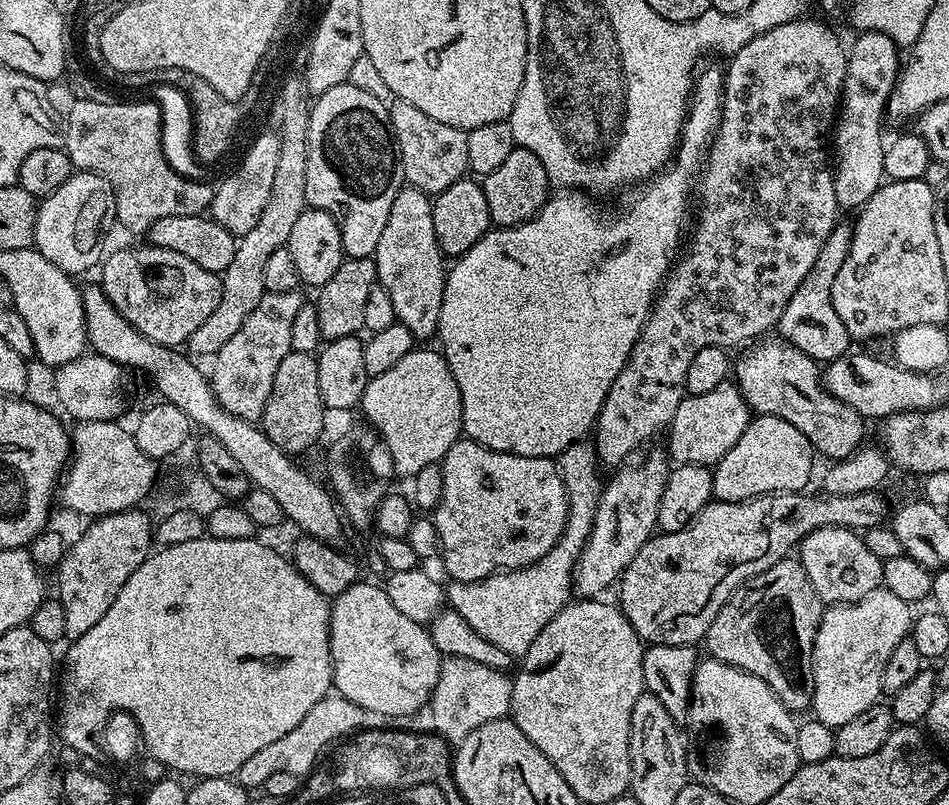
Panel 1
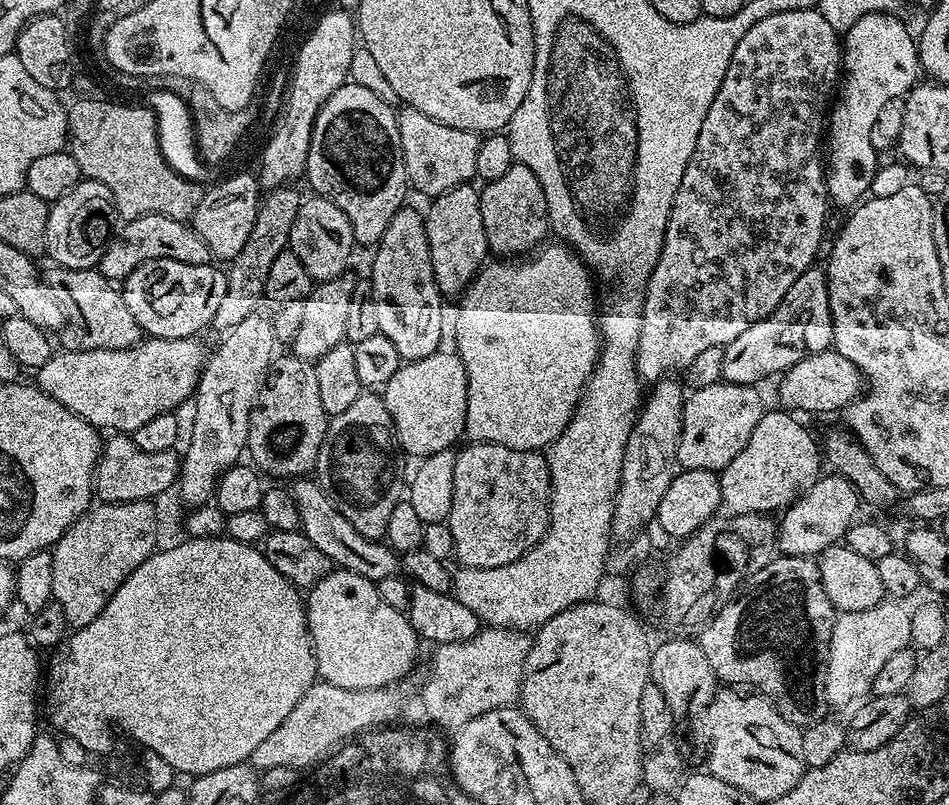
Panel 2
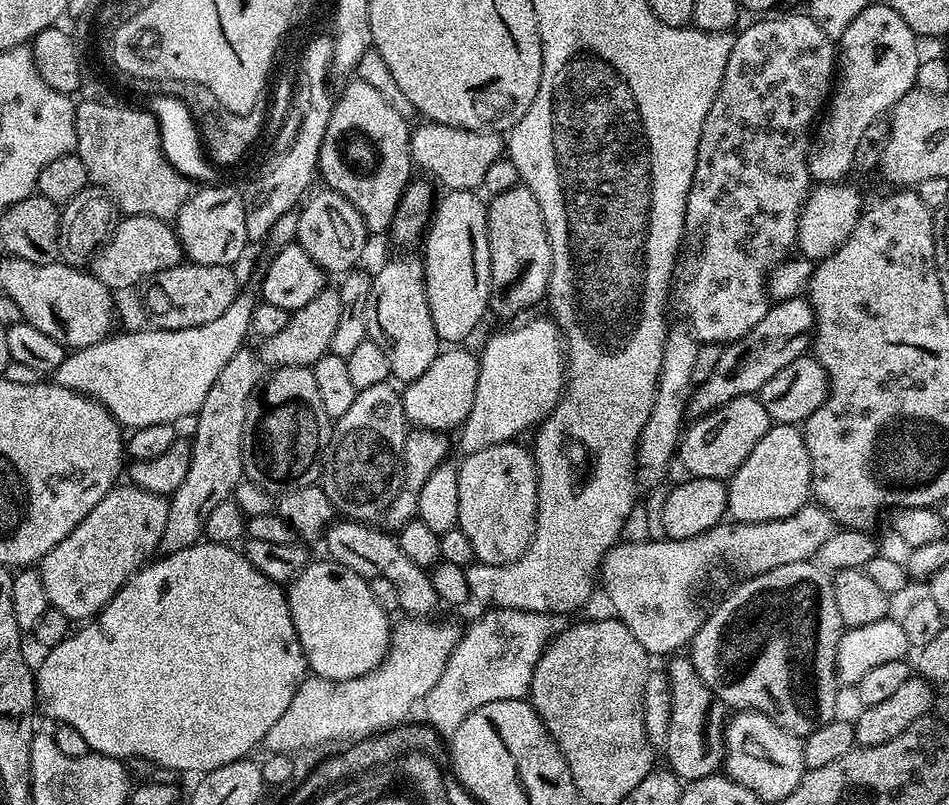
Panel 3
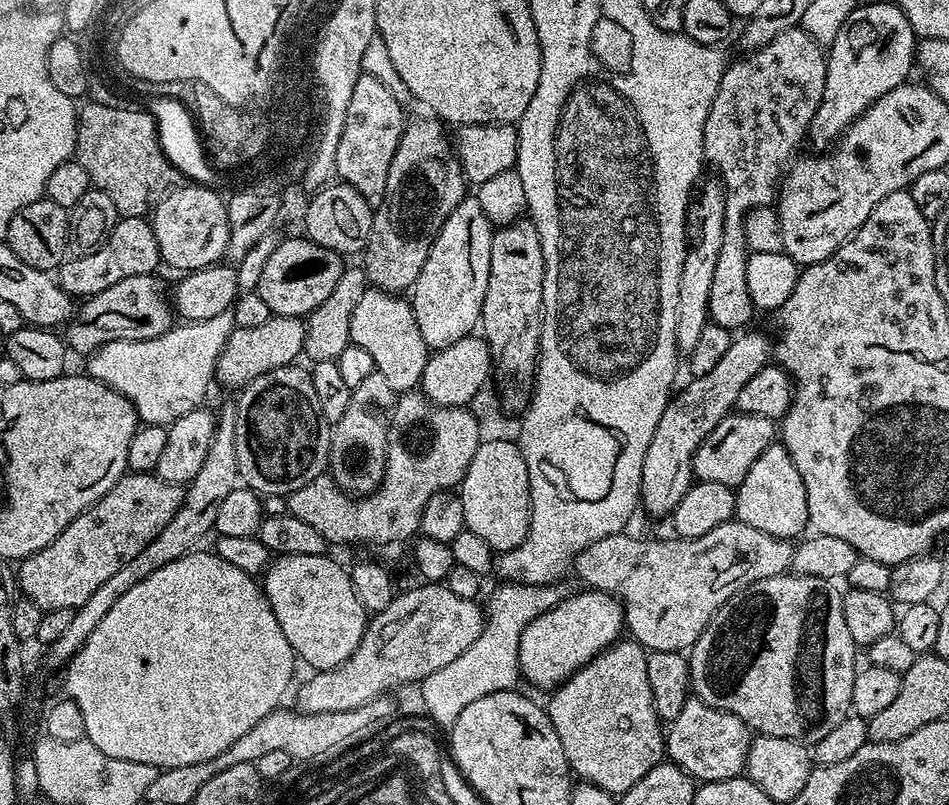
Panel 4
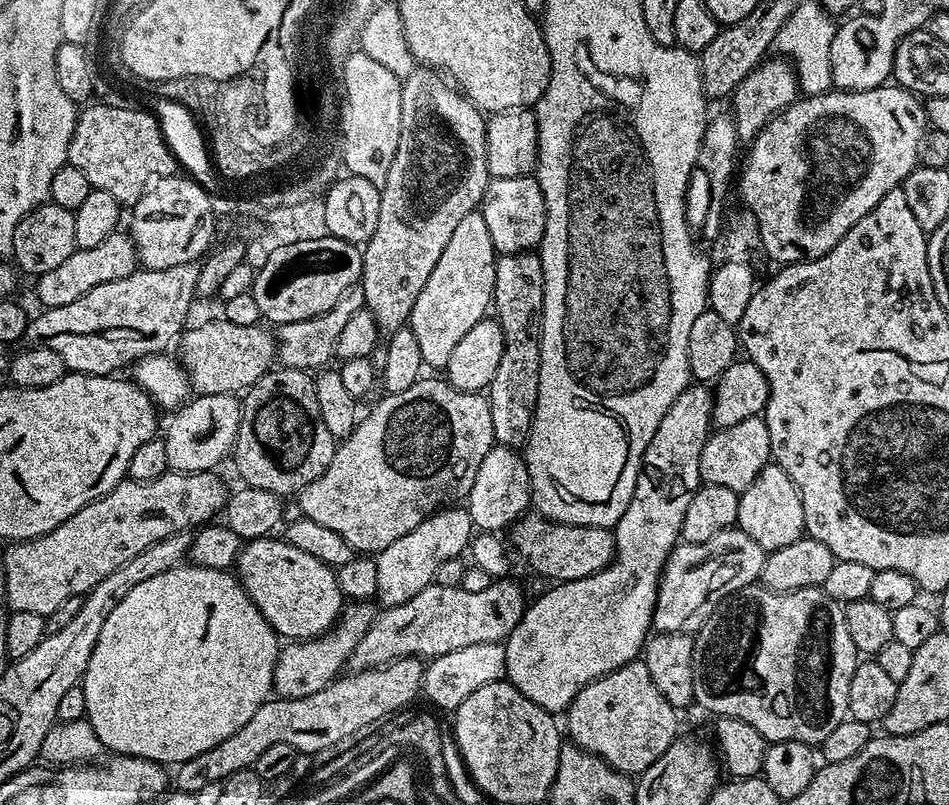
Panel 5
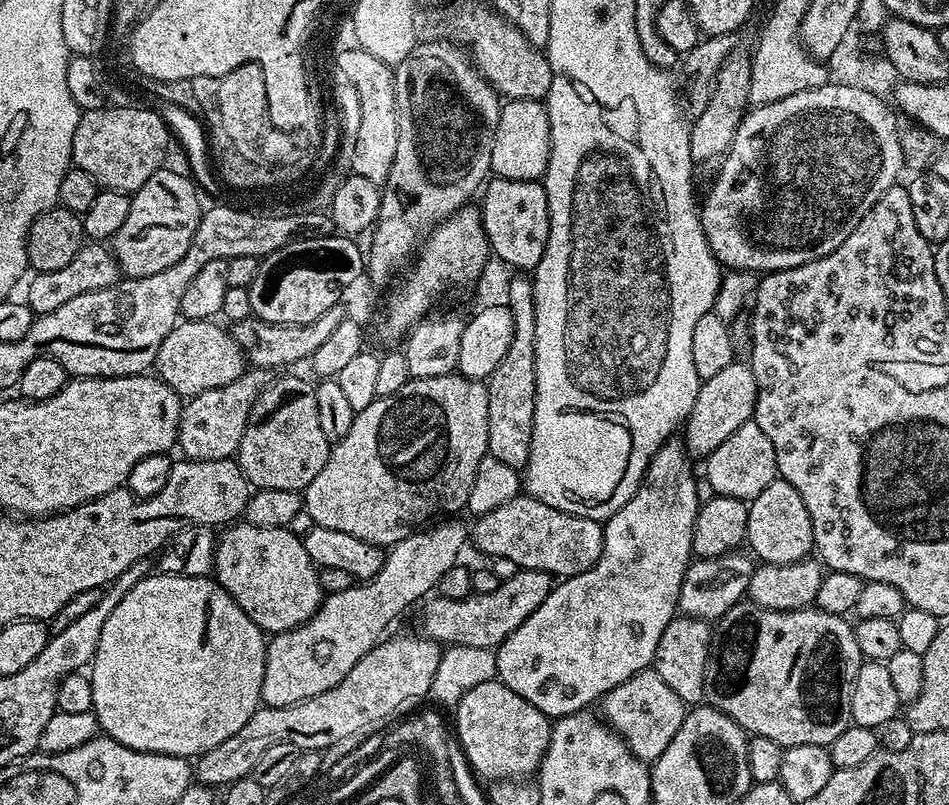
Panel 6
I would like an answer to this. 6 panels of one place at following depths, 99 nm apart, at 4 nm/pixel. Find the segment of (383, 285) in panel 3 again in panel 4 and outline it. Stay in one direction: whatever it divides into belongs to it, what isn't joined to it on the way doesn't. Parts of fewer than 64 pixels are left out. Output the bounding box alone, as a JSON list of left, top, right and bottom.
[351,286,430,390]

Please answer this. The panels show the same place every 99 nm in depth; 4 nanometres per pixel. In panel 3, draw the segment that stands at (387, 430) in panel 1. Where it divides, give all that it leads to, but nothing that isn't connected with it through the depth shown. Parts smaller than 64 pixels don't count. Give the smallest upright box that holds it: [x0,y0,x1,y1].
[402,346,480,433]

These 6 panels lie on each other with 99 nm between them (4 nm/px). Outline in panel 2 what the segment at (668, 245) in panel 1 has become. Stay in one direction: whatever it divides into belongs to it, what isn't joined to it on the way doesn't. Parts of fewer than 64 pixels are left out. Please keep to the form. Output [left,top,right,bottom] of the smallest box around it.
[454,242,602,452]

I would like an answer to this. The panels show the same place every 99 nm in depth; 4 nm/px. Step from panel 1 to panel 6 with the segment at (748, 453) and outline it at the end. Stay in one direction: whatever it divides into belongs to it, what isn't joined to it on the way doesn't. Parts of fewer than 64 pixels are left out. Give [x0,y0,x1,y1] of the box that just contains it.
[747,479,814,564]

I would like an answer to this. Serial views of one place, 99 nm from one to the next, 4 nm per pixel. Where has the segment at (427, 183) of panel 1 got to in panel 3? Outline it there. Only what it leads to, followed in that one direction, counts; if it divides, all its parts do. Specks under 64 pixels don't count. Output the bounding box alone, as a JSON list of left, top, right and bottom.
[408,122,505,192]

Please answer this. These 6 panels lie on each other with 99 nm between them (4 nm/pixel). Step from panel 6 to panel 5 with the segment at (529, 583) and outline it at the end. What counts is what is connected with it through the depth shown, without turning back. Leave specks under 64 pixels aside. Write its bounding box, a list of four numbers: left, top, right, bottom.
[347,578,526,670]

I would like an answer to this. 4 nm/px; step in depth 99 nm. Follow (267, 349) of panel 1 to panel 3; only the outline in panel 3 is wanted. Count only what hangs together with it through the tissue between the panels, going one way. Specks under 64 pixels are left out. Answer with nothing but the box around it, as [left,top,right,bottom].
[158,347,262,553]

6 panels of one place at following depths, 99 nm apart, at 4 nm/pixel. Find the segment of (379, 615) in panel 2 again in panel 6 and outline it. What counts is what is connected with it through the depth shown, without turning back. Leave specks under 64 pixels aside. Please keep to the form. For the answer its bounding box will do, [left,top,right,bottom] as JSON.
[214,522,322,634]

